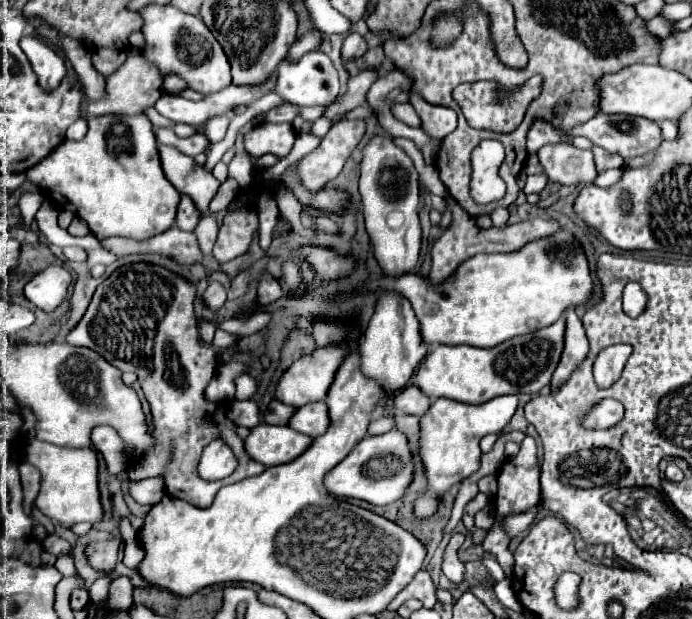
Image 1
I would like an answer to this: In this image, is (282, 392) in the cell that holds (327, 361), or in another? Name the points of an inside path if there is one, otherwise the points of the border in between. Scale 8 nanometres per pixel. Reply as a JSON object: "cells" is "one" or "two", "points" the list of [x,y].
{"cells":"one","points":[[310,383]]}

